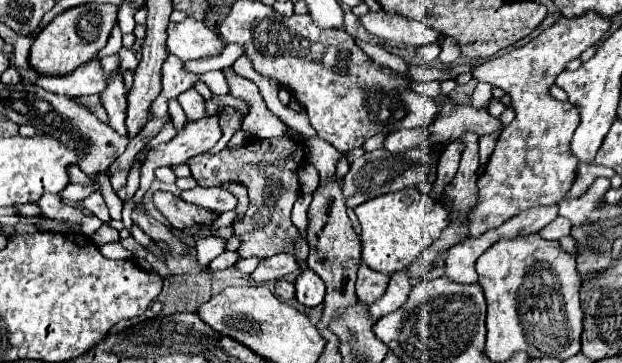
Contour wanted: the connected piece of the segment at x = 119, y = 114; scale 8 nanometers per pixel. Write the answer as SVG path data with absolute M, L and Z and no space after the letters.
M116 75L112 77L110 85L100 93L102 97L102 105L108 113L108 123L114 131L118 131L120 137L126 137L128 139L128 129L124 125L126 121L126 91L124 91L124 83L122 83L122 77Z

